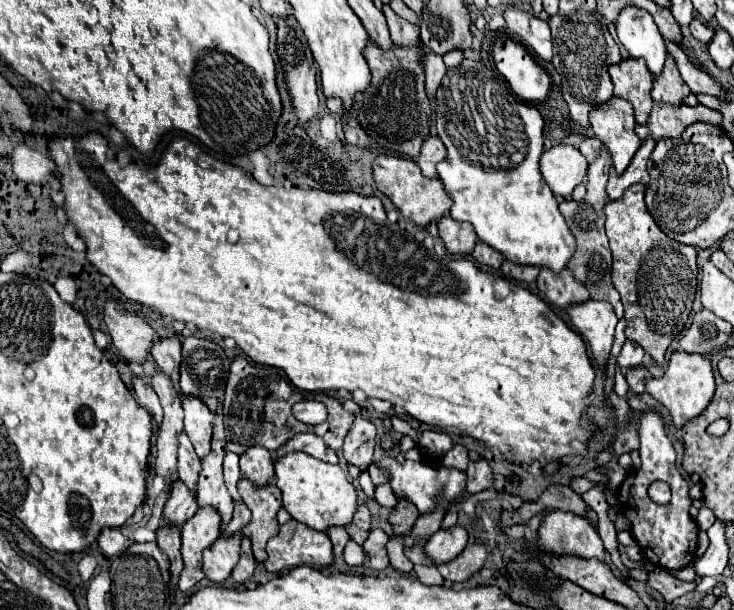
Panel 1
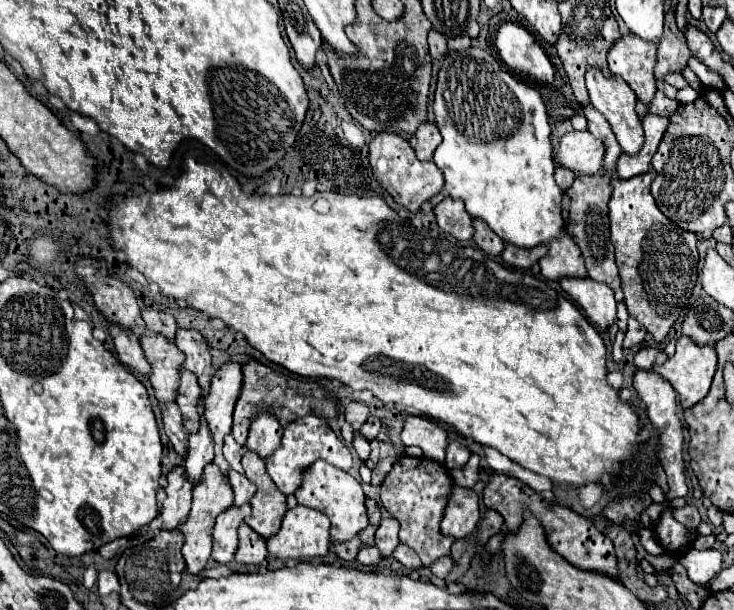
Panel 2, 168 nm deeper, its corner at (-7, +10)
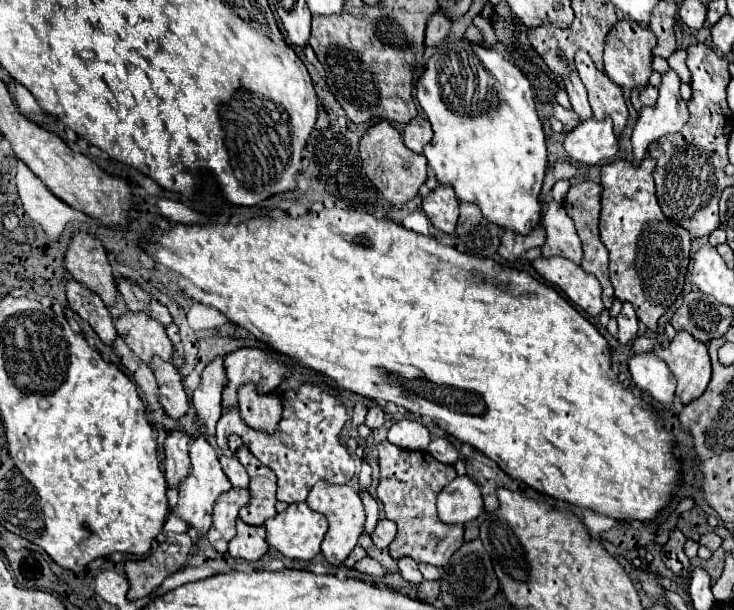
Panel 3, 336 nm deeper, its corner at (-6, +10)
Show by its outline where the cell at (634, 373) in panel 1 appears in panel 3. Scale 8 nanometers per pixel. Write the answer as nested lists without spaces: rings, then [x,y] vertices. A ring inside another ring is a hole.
[[[640,336],[640,338],[636,338],[636,340],[634,340],[632,350],[634,350],[634,352],[638,352],[638,354],[642,354],[642,352],[652,352],[652,350],[654,350],[654,346],[656,346],[656,342],[654,342],[652,338]]]

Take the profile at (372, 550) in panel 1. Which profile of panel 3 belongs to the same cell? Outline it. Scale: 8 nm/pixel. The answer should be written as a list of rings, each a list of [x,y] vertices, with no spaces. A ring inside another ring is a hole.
[[[380,520],[376,530],[370,534],[372,536],[372,542],[378,546],[378,548],[388,548],[390,542],[394,540],[396,536],[396,524],[392,520]]]

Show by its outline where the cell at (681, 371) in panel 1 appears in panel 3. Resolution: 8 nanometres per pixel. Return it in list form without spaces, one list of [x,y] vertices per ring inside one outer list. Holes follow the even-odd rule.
[[[678,332],[668,348],[656,346],[654,354],[662,358],[674,378],[678,380],[676,396],[688,404],[704,394],[712,378],[708,348],[704,342],[694,340],[688,332]]]

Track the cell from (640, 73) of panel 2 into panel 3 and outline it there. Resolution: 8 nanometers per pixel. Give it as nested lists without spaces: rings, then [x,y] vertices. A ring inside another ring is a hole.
[[[622,20],[608,32],[606,48],[604,48],[604,72],[612,82],[626,90],[644,88],[652,74],[652,48],[656,46],[656,36],[650,28],[640,28],[640,24],[632,20]]]

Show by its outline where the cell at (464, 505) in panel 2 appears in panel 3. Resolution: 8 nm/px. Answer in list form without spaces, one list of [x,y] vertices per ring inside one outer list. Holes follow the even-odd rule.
[[[458,476],[438,494],[438,518],[444,524],[466,524],[482,512],[482,494],[468,476]]]

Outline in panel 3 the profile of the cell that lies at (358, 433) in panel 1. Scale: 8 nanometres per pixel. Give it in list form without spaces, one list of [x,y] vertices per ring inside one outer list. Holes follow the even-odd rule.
[[[372,406],[372,408],[368,410],[368,414],[366,414],[366,426],[368,426],[370,430],[376,430],[376,428],[380,428],[384,422],[386,422],[384,410],[378,408],[378,406]]]

